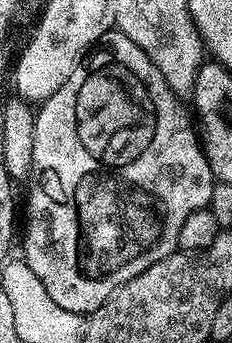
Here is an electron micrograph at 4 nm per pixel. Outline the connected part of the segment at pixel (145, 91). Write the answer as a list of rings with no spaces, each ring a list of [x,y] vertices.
[[[110,31],[105,34],[99,47],[94,48],[92,52],[86,56],[80,65],[75,67],[75,71],[71,71],[71,79],[67,79],[67,83],[63,83],[63,87],[59,87],[59,91],[55,91],[55,95],[51,95],[46,101],[40,102],[39,108],[35,113],[35,151],[33,152],[33,171],[31,174],[31,182],[33,186],[29,189],[29,218],[25,221],[27,229],[27,245],[23,260],[26,265],[31,267],[31,271],[35,271],[35,275],[39,279],[39,283],[43,283],[43,287],[47,287],[47,295],[51,295],[51,299],[55,299],[55,303],[59,303],[59,307],[67,307],[67,311],[75,311],[82,315],[88,315],[96,311],[104,301],[111,295],[111,291],[115,291],[123,283],[127,283],[127,279],[135,279],[135,275],[139,275],[143,271],[147,271],[147,267],[151,267],[155,263],[159,263],[159,259],[169,257],[177,249],[177,240],[179,239],[179,230],[183,228],[183,222],[187,219],[187,215],[191,215],[195,211],[206,208],[211,199],[211,191],[215,184],[215,178],[211,167],[205,158],[205,151],[201,147],[198,130],[195,128],[195,121],[192,116],[185,114],[182,98],[171,91],[171,87],[167,87],[167,79],[163,79],[163,75],[159,75],[159,67],[155,67],[155,63],[151,63],[151,59],[147,59],[147,55],[135,43],[131,43],[131,39],[127,39],[127,35],[123,35],[120,31]]]

